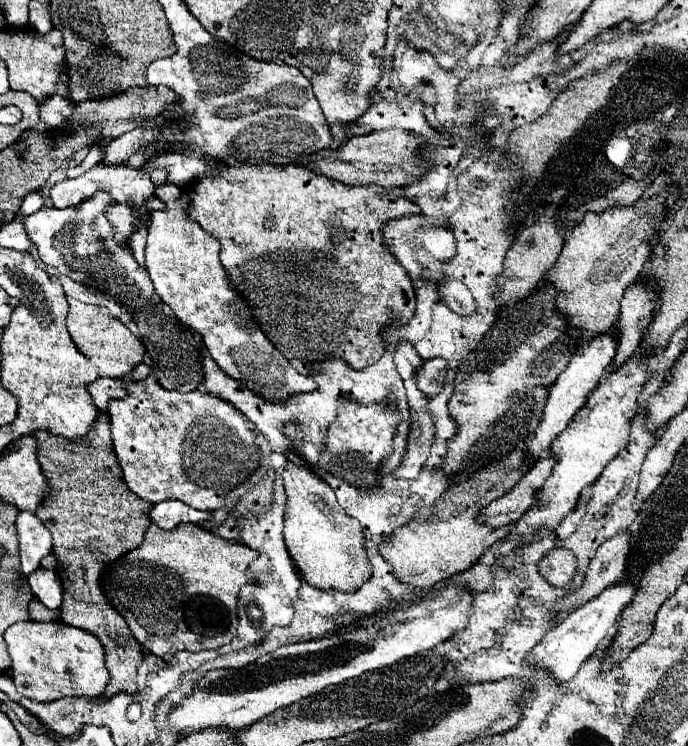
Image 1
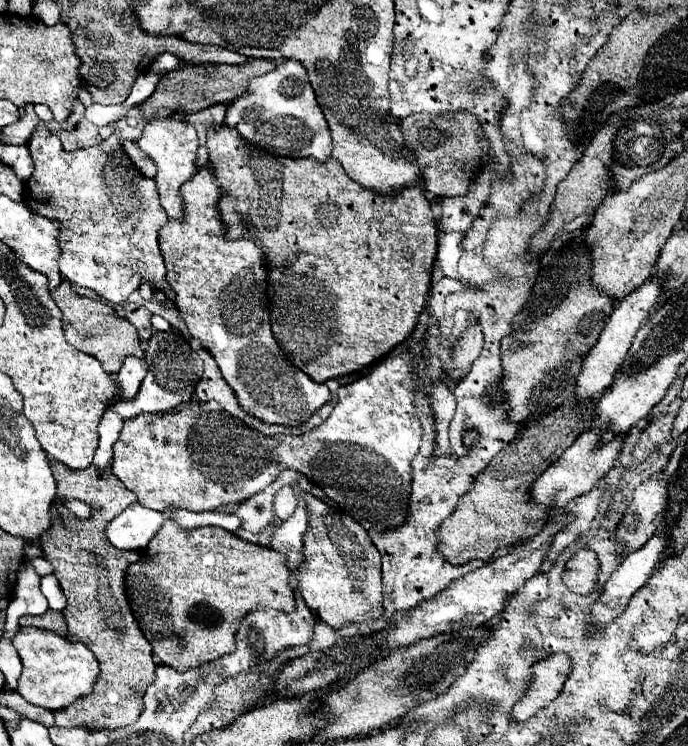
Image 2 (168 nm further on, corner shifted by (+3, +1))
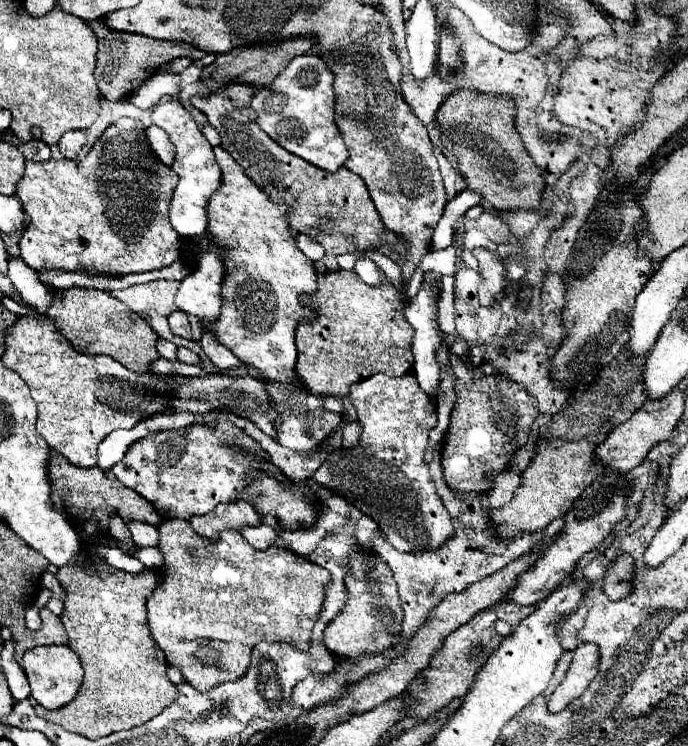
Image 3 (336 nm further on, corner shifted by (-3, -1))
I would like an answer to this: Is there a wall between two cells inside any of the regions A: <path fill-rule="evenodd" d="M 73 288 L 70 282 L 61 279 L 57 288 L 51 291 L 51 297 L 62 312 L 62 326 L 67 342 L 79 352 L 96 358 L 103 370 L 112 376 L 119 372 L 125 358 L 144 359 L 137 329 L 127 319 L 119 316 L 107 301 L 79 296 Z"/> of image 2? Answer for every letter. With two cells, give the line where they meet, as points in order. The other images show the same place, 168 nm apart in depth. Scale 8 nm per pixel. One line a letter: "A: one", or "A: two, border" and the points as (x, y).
A: one

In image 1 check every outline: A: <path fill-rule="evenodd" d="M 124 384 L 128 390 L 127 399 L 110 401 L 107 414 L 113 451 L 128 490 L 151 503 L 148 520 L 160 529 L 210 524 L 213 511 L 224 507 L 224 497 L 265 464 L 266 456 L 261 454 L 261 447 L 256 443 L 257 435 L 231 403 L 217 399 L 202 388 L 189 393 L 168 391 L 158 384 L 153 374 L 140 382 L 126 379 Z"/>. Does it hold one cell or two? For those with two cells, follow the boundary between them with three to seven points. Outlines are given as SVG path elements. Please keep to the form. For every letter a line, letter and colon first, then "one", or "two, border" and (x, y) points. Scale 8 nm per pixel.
A: two, border (152, 505), (162, 500), (177, 499), (195, 508), (212, 512)

